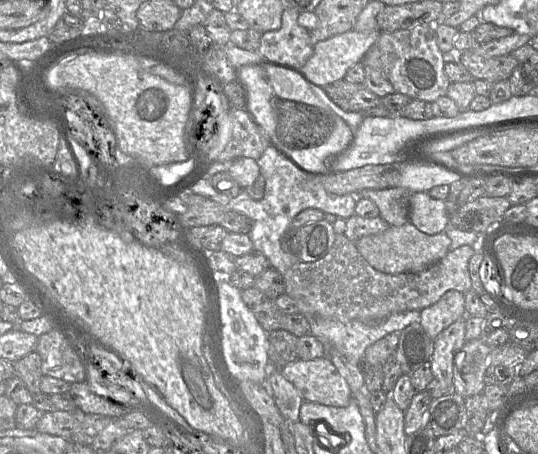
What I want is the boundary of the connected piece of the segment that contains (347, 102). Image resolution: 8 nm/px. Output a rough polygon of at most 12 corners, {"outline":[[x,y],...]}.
{"outline":[[345,79],[323,87],[342,110],[365,112],[380,97]]}

